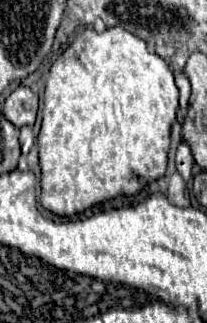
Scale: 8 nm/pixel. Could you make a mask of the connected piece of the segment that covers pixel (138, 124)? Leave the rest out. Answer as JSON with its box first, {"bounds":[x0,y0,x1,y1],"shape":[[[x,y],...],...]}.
{"bounds":[37,27,179,217],"shape":[[[111,27],[111,29],[105,29],[103,33],[95,33],[93,29],[81,31],[75,37],[75,41],[53,63],[53,67],[49,71],[47,87],[45,87],[43,121],[41,121],[41,131],[39,131],[39,139],[37,139],[41,173],[43,173],[43,177],[41,177],[41,205],[55,215],[69,217],[69,215],[81,213],[81,211],[85,211],[85,209],[89,209],[97,203],[103,203],[107,199],[113,199],[113,197],[119,197],[119,195],[135,195],[149,181],[155,181],[155,179],[163,177],[165,167],[167,167],[167,153],[169,153],[169,131],[171,131],[171,123],[177,117],[177,109],[179,109],[179,89],[173,81],[173,73],[167,67],[163,57],[147,51],[147,45],[145,45],[143,39],[125,31],[123,27]]]}

